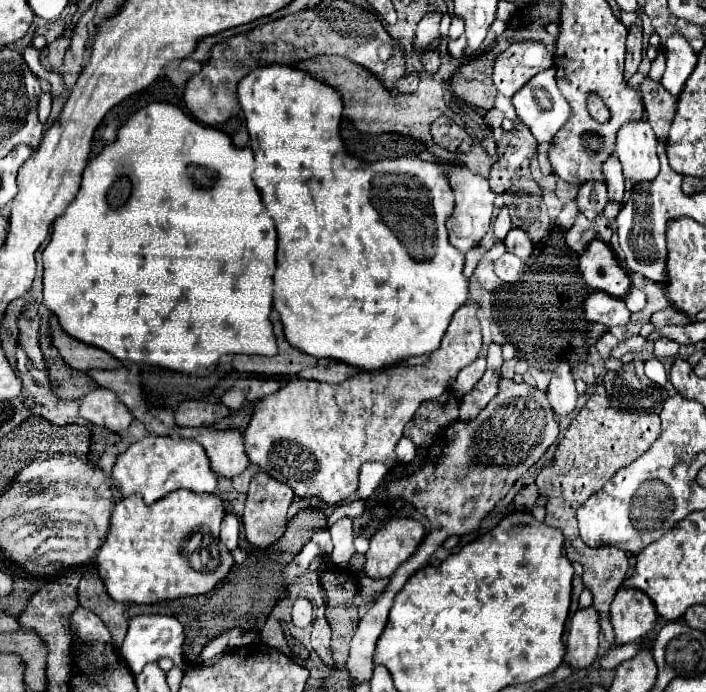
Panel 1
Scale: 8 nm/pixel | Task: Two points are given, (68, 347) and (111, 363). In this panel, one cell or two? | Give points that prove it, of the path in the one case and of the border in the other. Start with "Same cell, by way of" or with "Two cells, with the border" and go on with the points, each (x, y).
Same cell, by way of (87, 357)

